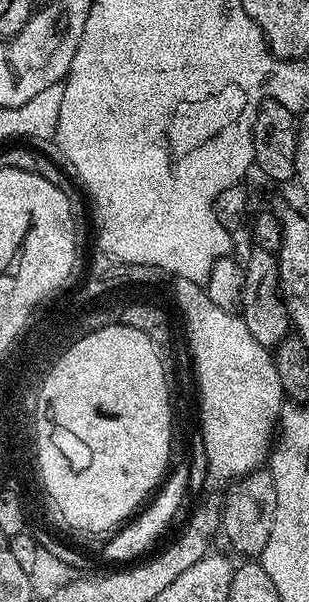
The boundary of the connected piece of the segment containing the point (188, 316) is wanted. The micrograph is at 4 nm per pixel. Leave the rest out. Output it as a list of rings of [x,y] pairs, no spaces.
[[[174,278],[173,286],[198,377],[198,402],[202,405],[200,441],[207,457],[207,472],[213,481],[230,484],[259,469],[270,457],[278,415],[284,405],[274,355],[253,338],[244,319],[233,309],[214,304],[199,283]]]

